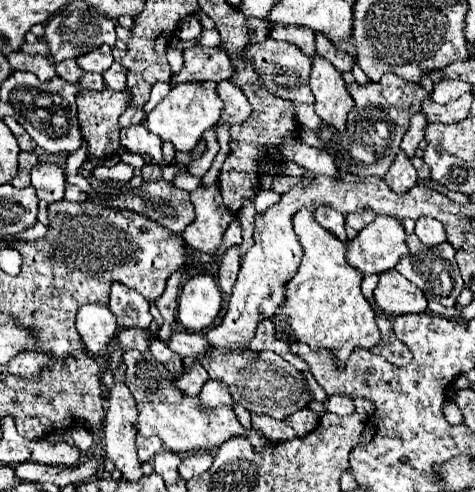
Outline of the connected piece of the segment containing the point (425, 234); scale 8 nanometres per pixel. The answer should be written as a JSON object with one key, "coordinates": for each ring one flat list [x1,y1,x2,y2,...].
{"coordinates":[[418,218,416,220,416,236,428,246,436,246,436,244,446,242,444,226,432,218]]}

